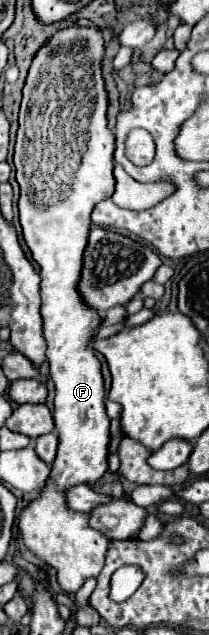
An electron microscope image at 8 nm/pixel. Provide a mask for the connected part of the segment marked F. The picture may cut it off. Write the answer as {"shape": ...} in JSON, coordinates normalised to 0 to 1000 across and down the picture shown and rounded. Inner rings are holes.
{"shape":[[[335,41],[249,54],[163,85],[144,101],[96,164],[96,202],[77,214],[77,283],[96,290],[96,353],[115,378],[153,397],[153,406],[191,419],[191,463],[201,463],[201,504],[211,504],[211,532],[230,539],[220,564],[239,573],[239,592],[268,608],[258,627],[258,661],[278,677],[278,715],[249,731],[249,743],[182,784],[153,787],[86,816],[86,838],[124,863],[182,876],[220,891],[268,898],[278,920],[306,932],[364,935],[421,910],[459,910],[498,894],[498,879],[517,869],[526,850],[431,831],[421,806],[335,803],[316,791],[325,769],[373,762],[450,762],[517,740],[517,699],[526,699],[526,658],[498,643],[498,602],[478,589],[478,570],[431,548],[450,523],[478,510],[469,491],[402,485],[402,472],[364,460],[364,441],[392,422],[392,400],[421,381],[431,365],[431,334],[478,318],[536,309],[545,302],[545,208],[517,202],[517,145],[498,139],[488,120],[498,94],[498,54],[478,44],[421,41]]]}

